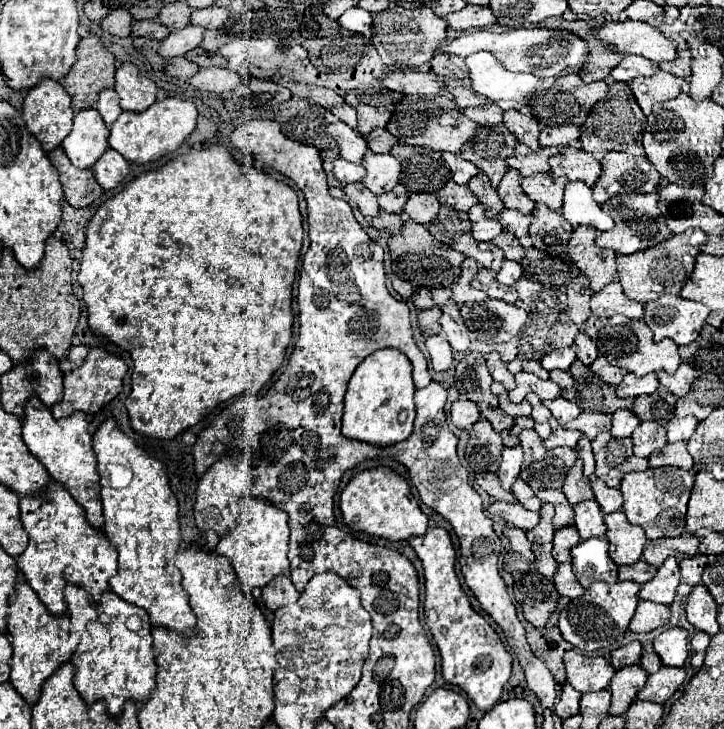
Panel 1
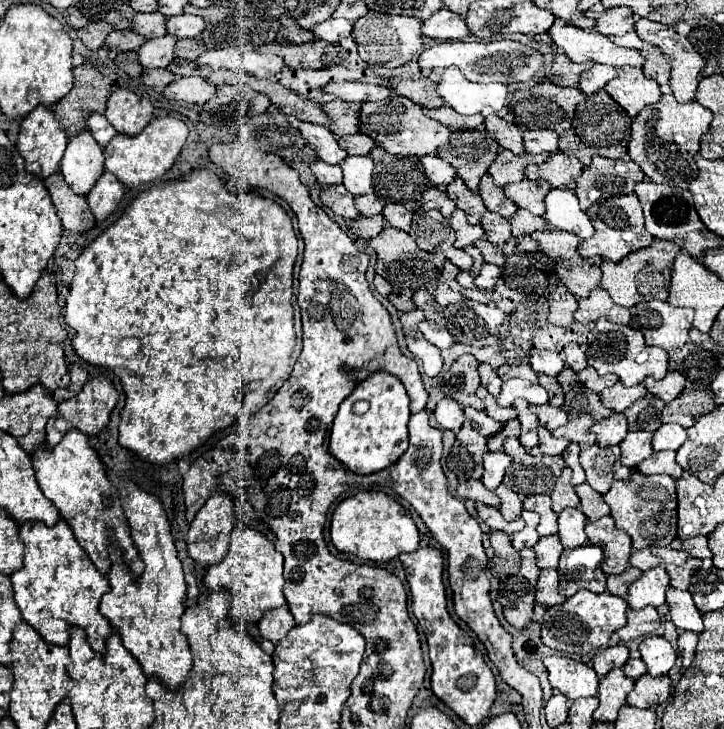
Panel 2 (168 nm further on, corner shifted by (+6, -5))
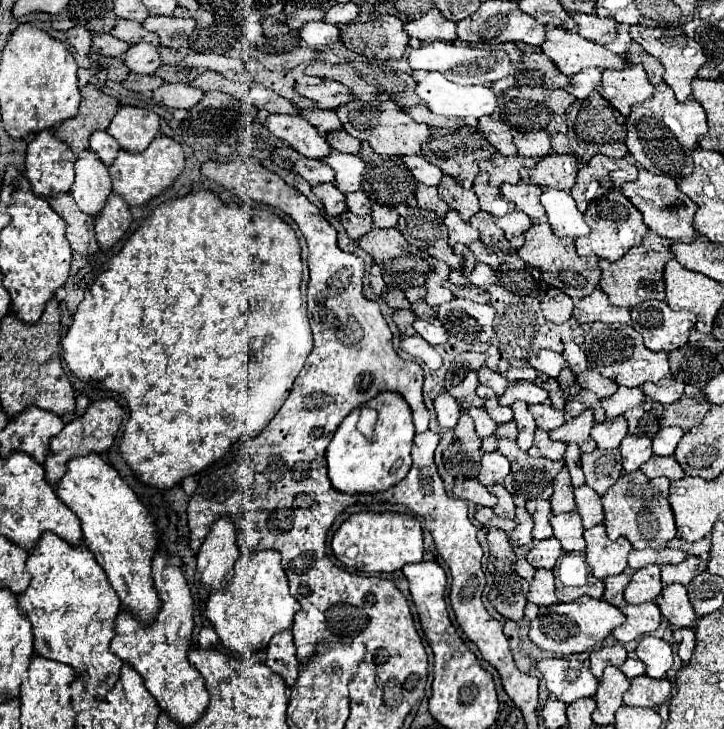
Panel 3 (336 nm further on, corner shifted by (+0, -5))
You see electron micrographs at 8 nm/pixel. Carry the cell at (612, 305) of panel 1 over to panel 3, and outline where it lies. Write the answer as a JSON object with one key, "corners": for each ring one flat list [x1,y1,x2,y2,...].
{"corners":[[596,288,590,296,576,302,574,318,580,322,588,322,588,324,596,322,596,320,606,322,606,324,616,324,616,322,628,324,630,322,630,310,612,306,608,302,606,294,600,288]]}

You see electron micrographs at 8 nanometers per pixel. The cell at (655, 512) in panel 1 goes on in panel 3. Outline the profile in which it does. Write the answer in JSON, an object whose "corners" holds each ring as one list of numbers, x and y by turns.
{"corners":[[640,470,622,474,614,486,602,496,604,506,604,526,610,540,618,540,620,536,628,538,632,548,666,548,666,544,676,536,674,516,668,504,668,478,648,480]]}

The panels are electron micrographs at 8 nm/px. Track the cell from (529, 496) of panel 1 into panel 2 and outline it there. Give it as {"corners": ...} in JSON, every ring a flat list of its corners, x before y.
{"corners":[[498,486,498,490,496,490,496,494,498,494,498,498,502,500,502,504,500,504,500,512,502,512,502,516,506,518,506,520,518,520,520,516,522,516,522,500,518,498,518,494,516,492,512,492,508,486]]}

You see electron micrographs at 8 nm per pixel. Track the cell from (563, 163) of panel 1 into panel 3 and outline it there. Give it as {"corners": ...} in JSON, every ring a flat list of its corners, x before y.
{"corners":[[548,154,536,162,534,168,520,170,520,180,526,184,550,186,558,190,570,190,578,172,578,160,572,154]]}

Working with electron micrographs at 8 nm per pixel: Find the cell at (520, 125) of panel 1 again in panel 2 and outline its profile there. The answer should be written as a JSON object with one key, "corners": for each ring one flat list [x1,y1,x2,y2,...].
{"corners":[[490,114,486,116,486,130,502,148,508,148,514,154,524,154,522,132,518,126,514,126,514,122,506,122,504,118]]}

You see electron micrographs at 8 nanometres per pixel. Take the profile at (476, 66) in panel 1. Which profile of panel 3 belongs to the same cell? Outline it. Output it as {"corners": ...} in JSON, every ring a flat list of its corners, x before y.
{"corners":[[428,72,424,74,416,84,416,96,420,102,434,114,442,116,456,116,456,118,480,118,486,114,492,114,498,106,498,96,486,88,486,86,460,86,450,80,446,80,440,72]]}

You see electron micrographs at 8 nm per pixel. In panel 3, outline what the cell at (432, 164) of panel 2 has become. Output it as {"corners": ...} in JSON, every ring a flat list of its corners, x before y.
{"corners":[[404,156,402,160,418,182,422,182,426,186,438,186,440,184,440,180,444,176,442,170,434,164,430,164,424,156]]}

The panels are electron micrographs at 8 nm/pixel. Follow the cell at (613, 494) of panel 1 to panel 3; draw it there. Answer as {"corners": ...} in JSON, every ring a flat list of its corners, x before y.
{"corners":[[588,486,574,488,574,500,576,500,576,512,580,514,584,528,602,524,602,520,604,520,602,502,600,502,600,496,592,488,588,488]]}

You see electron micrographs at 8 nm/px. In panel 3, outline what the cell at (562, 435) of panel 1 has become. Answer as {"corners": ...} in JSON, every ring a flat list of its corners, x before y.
{"corners":[[536,430,534,432,534,446,528,450,530,456,544,456,548,460,562,460,566,450,564,442,554,442,548,438,548,432,544,430]]}

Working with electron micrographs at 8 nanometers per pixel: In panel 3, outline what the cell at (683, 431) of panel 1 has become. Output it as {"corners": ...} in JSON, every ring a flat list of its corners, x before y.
{"corners":[[662,428,654,440,652,440,652,450,656,456,672,456,676,450,678,440,682,438,684,430,682,428]]}

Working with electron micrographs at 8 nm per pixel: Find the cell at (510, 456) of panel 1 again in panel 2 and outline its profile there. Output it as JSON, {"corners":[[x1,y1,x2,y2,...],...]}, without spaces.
{"corners":[[486,452,484,454,484,476,482,476,484,486,494,492,502,484,508,466,510,466,510,458,506,452]]}

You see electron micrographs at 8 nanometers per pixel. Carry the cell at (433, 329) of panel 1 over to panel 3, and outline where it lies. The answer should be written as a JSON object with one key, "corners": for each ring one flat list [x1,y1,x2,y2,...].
{"corners":[[394,310,394,314,392,314,392,320,398,326,398,330,400,330,402,336,414,336,416,334,416,330,412,328,414,318,416,316,414,316,412,310]]}

